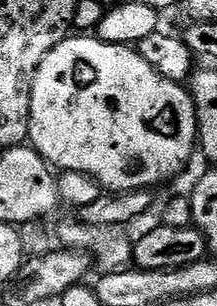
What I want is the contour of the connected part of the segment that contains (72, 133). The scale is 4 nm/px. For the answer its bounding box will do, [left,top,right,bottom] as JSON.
[28,34,199,192]

